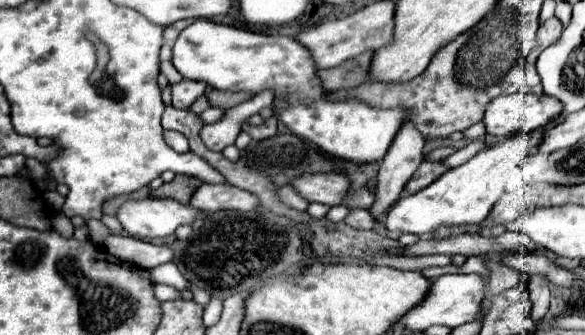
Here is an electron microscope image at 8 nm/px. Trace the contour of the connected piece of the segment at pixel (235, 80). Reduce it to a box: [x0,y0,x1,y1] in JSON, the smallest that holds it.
[173,20,407,164]

